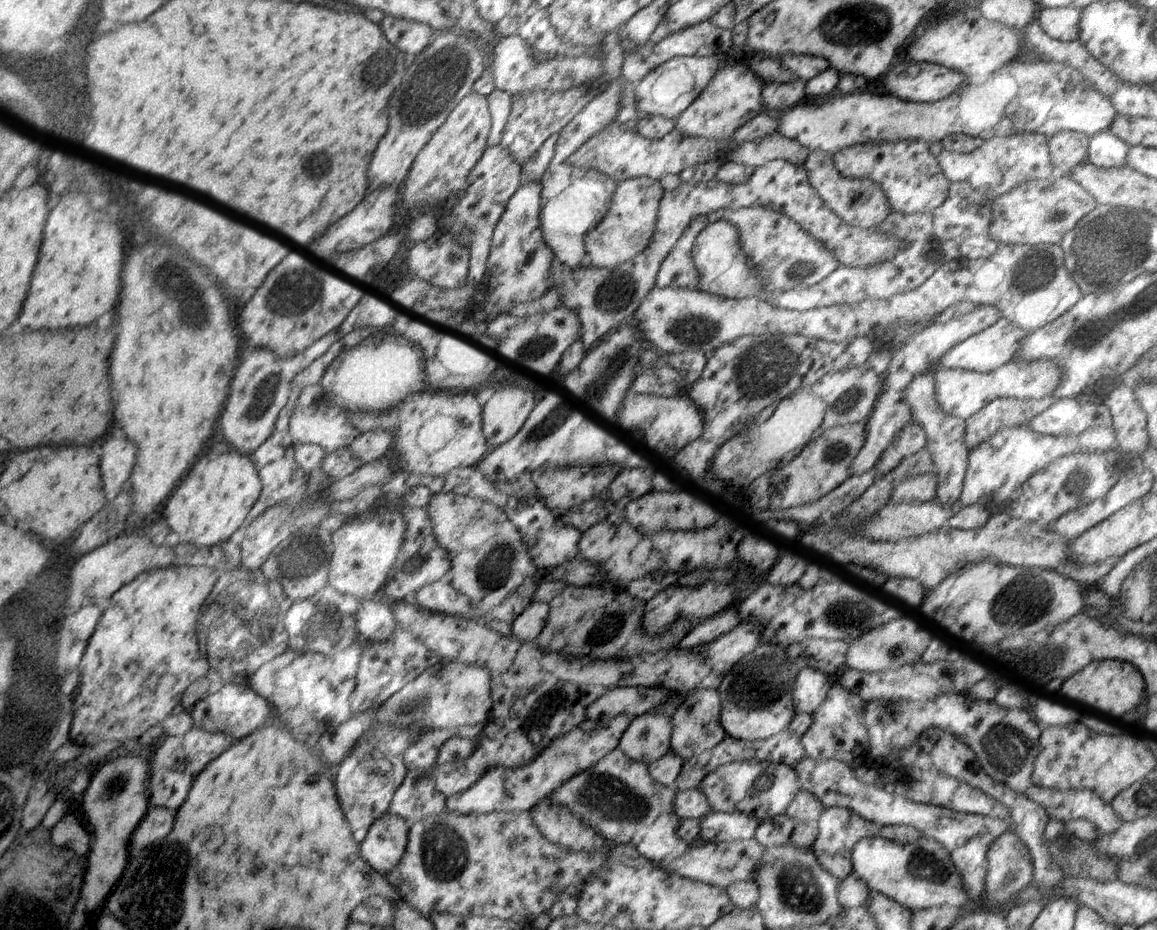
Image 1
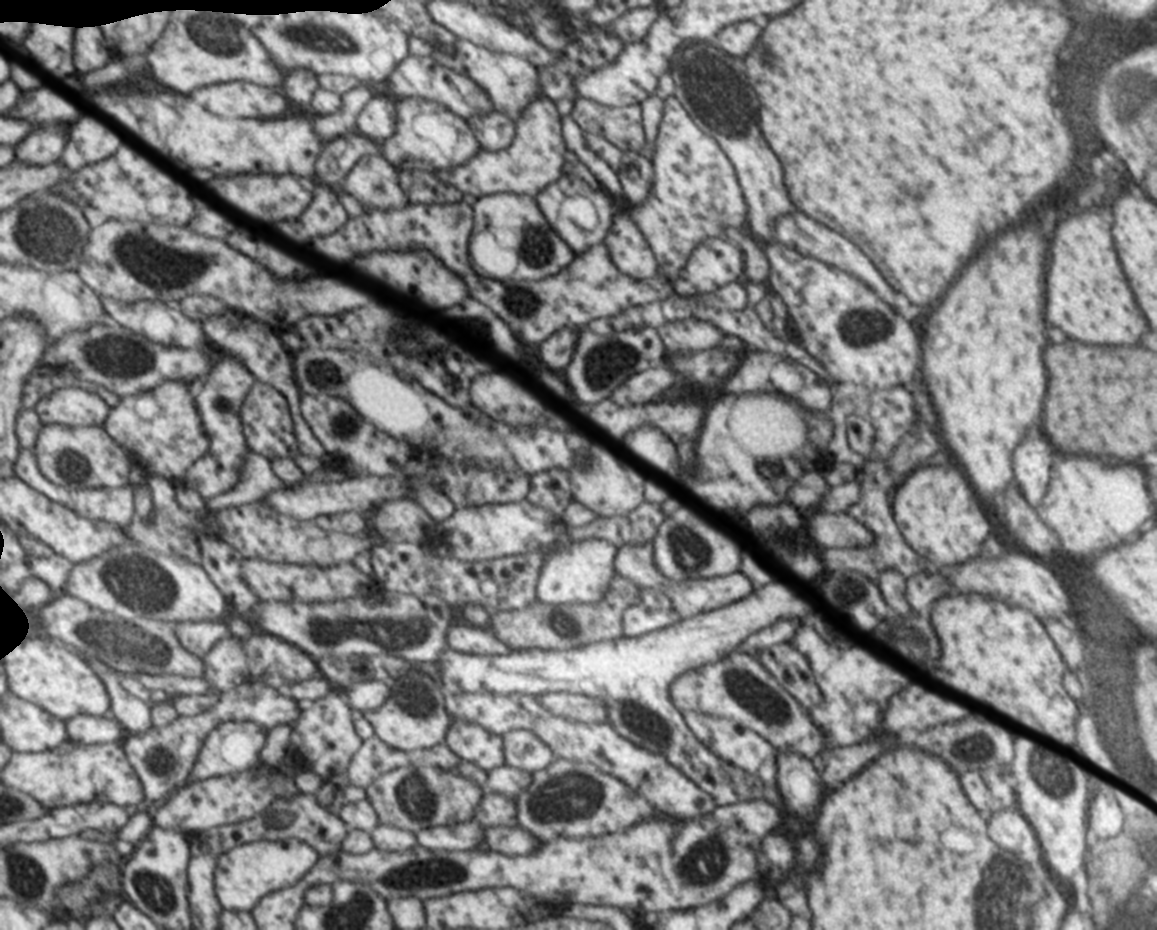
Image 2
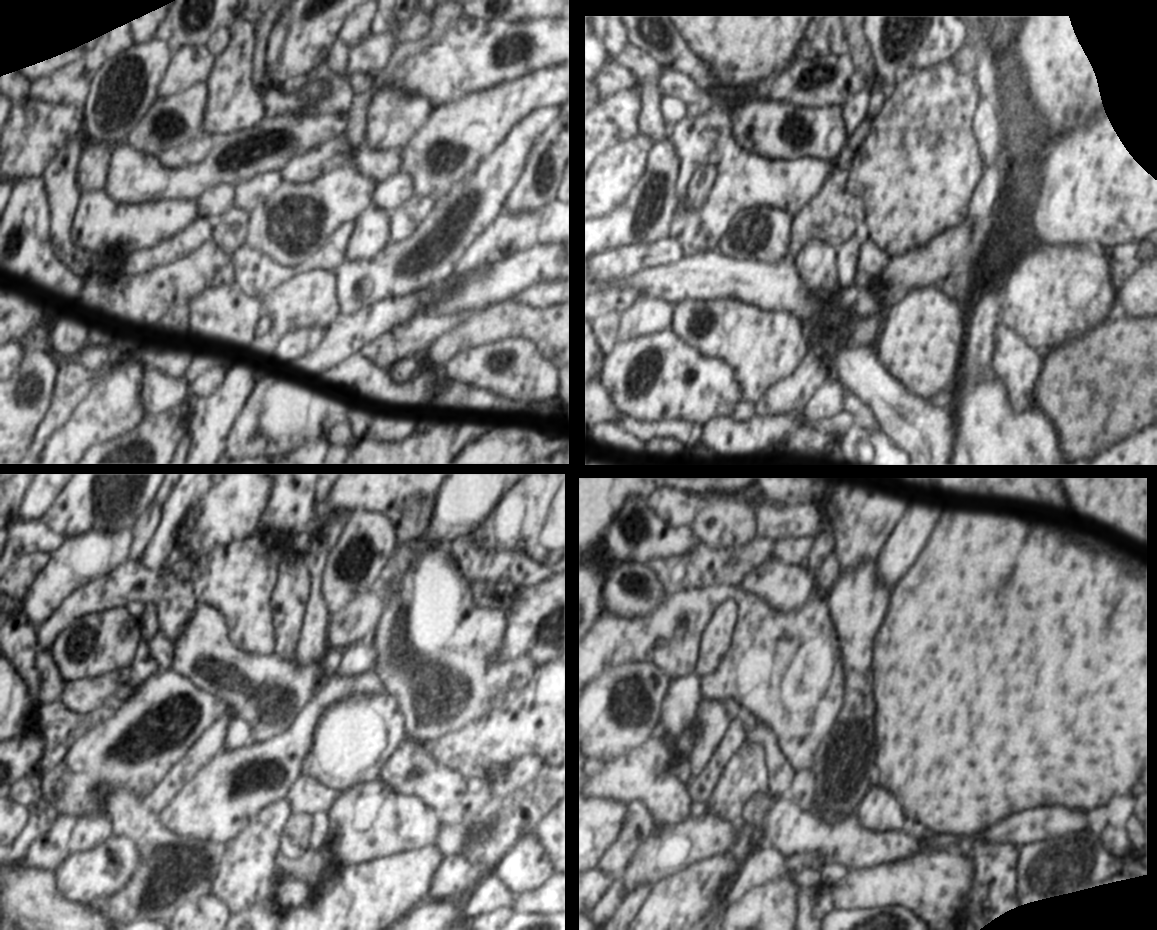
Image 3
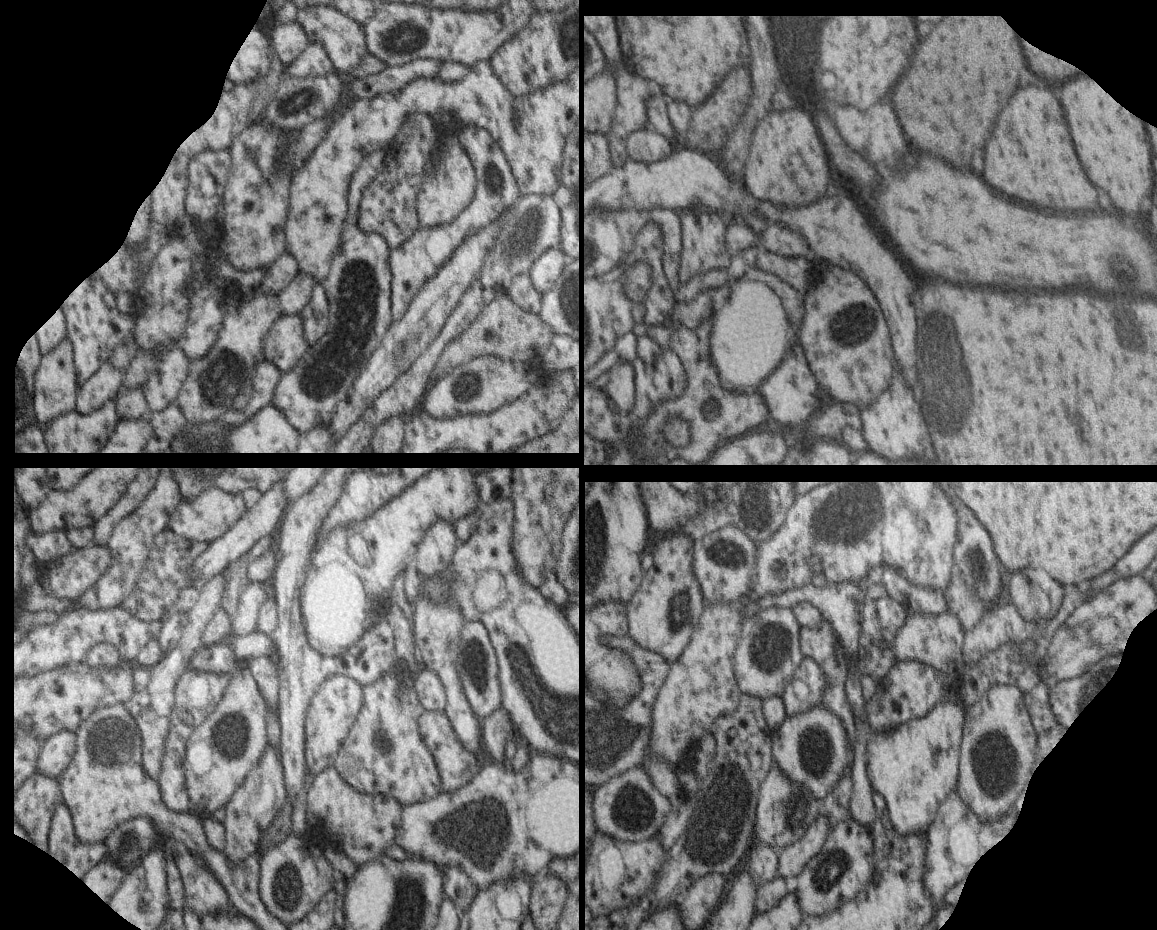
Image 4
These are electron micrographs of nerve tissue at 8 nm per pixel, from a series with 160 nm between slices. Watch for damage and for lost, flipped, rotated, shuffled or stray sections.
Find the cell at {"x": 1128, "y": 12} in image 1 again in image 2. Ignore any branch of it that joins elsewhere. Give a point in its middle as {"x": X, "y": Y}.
{"x": 49, "y": 39}

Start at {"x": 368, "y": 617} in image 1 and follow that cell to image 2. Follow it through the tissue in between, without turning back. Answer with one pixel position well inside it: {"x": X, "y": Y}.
{"x": 781, "y": 631}

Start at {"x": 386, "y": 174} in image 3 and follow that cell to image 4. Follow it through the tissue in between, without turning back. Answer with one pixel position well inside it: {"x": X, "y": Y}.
{"x": 280, "y": 272}

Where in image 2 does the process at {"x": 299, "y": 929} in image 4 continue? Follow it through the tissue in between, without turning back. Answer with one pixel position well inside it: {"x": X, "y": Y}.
{"x": 73, "y": 407}

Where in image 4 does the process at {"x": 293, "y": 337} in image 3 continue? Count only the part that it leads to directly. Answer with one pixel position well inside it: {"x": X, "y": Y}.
{"x": 313, "y": 448}

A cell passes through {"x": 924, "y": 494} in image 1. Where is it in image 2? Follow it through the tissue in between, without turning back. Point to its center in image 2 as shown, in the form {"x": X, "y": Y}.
{"x": 255, "y": 478}

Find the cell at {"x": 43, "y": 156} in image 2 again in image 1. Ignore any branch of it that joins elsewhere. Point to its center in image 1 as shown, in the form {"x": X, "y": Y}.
{"x": 1106, "y": 150}

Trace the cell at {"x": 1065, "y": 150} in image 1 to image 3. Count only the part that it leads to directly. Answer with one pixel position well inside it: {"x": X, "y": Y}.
{"x": 204, "y": 917}

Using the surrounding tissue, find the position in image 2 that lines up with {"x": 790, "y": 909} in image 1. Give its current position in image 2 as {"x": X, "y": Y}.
{"x": 372, "y": 914}

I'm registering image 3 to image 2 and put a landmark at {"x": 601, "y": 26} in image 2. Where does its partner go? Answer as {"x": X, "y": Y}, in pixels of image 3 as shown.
{"x": 757, "y": 884}

